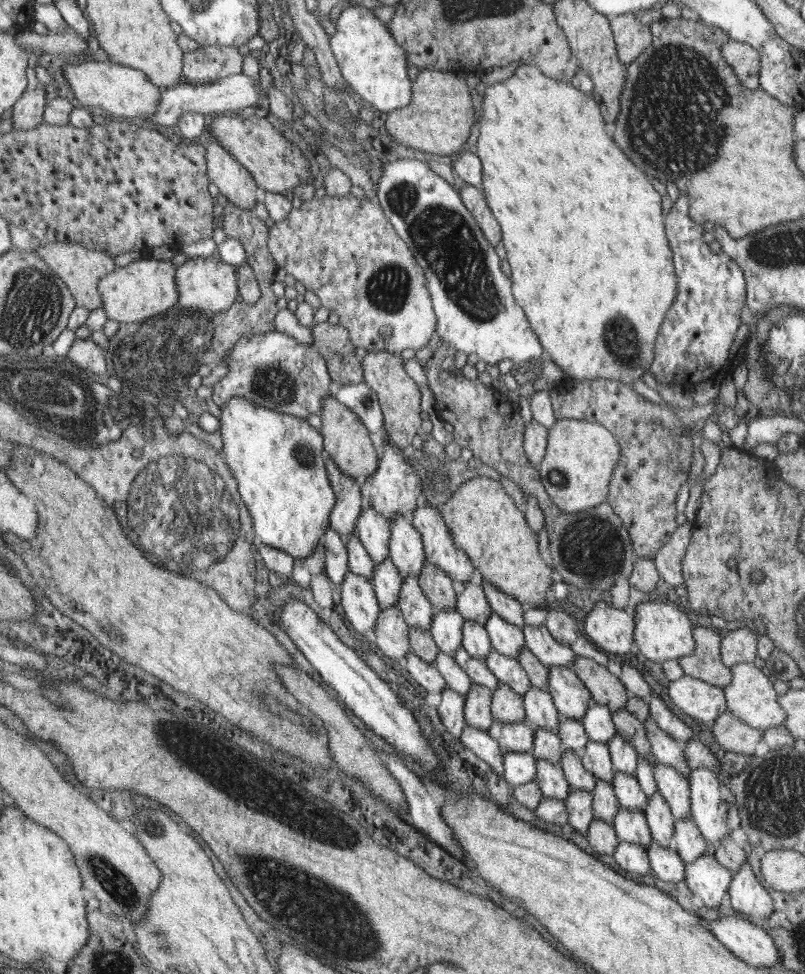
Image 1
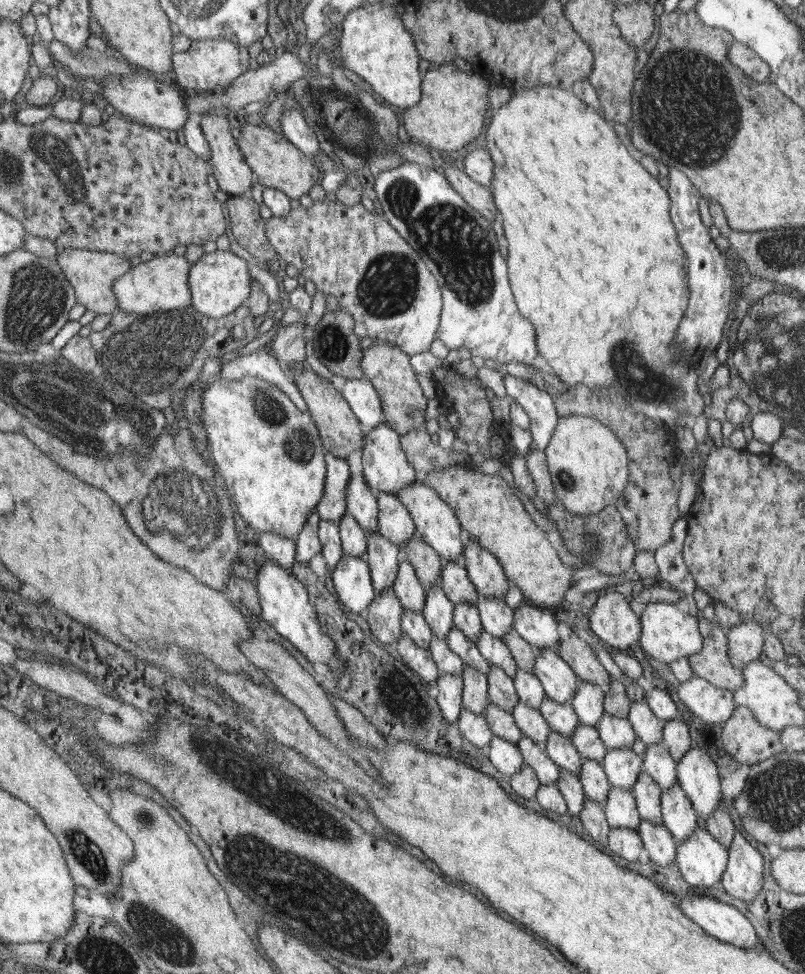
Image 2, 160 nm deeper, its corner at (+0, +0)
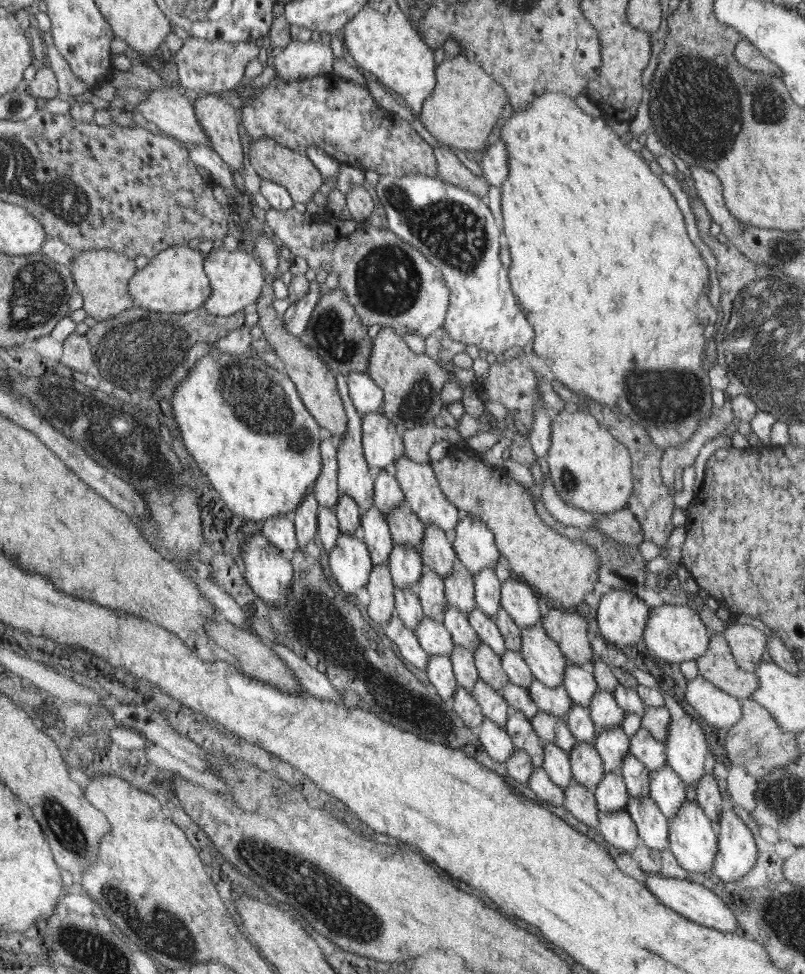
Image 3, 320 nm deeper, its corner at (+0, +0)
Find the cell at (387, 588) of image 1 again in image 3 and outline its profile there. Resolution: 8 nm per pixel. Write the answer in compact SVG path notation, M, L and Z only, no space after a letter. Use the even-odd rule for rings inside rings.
M374 504L360 517L360 538L366 543L366 548L369 552L369 556L374 565L387 565L390 560L390 554L392 554L393 541L391 533L389 532L388 524L385 522L384 517L378 510L378 507Z

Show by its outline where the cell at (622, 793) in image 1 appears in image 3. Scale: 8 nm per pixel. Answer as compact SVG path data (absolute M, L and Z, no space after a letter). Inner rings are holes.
M612 727L608 730L597 731L593 742L599 752L606 773L619 772L621 762L629 753L629 736L622 727Z

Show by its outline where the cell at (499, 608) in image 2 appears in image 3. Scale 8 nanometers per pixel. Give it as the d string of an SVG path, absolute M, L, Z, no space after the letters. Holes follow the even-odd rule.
M482 570L474 576L475 600L486 616L492 620L496 616L501 602L501 583L495 572L492 570Z

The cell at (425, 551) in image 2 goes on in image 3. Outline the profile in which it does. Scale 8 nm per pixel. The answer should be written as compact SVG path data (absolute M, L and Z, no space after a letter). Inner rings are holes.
M406 502L399 507L394 507L385 522L388 524L393 543L412 545L416 552L420 552L426 528Z

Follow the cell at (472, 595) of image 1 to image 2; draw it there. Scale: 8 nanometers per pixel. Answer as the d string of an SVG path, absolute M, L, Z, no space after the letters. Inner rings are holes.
M448 561L444 562L441 576L440 586L454 604L457 602L467 602L472 606L478 606L479 594L474 584L468 578L467 570L463 563Z

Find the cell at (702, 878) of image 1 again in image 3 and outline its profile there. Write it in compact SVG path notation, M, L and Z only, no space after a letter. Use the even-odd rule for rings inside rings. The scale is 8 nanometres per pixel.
M686 799L683 803L675 819L668 822L669 848L675 852L677 863L681 864L685 870L707 874L710 869L713 870L712 862L714 864L715 856L719 852L717 827L714 826L711 818L704 814L698 801Z

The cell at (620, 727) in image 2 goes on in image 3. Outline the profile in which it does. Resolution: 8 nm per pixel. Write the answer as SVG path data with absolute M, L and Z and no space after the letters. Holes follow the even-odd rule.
M596 689L589 704L591 719L598 731L608 730L612 727L622 727L625 712L615 701L612 693Z

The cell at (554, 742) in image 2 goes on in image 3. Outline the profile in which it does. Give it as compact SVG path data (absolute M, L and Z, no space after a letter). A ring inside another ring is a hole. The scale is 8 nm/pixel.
M539 710L531 718L531 725L542 742L552 741L568 754L576 744L577 740L562 717Z

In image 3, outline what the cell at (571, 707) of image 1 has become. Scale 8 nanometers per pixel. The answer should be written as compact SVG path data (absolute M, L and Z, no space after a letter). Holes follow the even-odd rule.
M540 625L522 627L521 639L520 653L534 678L550 688L562 685L568 663L566 654L547 635L545 628Z

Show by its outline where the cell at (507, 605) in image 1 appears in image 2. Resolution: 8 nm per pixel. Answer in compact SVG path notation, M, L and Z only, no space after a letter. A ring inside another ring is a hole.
M470 540L468 548L464 548L462 563L467 570L468 578L474 584L479 595L486 598L502 598L505 600L509 589L508 579L498 558L484 550L480 543Z

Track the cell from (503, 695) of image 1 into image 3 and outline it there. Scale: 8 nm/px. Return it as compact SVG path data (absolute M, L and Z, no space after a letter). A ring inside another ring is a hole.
M482 642L473 652L473 658L479 677L494 690L502 692L509 678L502 669L501 658L490 646Z

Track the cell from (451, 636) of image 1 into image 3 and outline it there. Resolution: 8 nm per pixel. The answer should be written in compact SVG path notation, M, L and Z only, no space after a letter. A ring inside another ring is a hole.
M424 569L417 583L416 594L420 599L423 614L442 623L447 604L443 578L432 569Z

